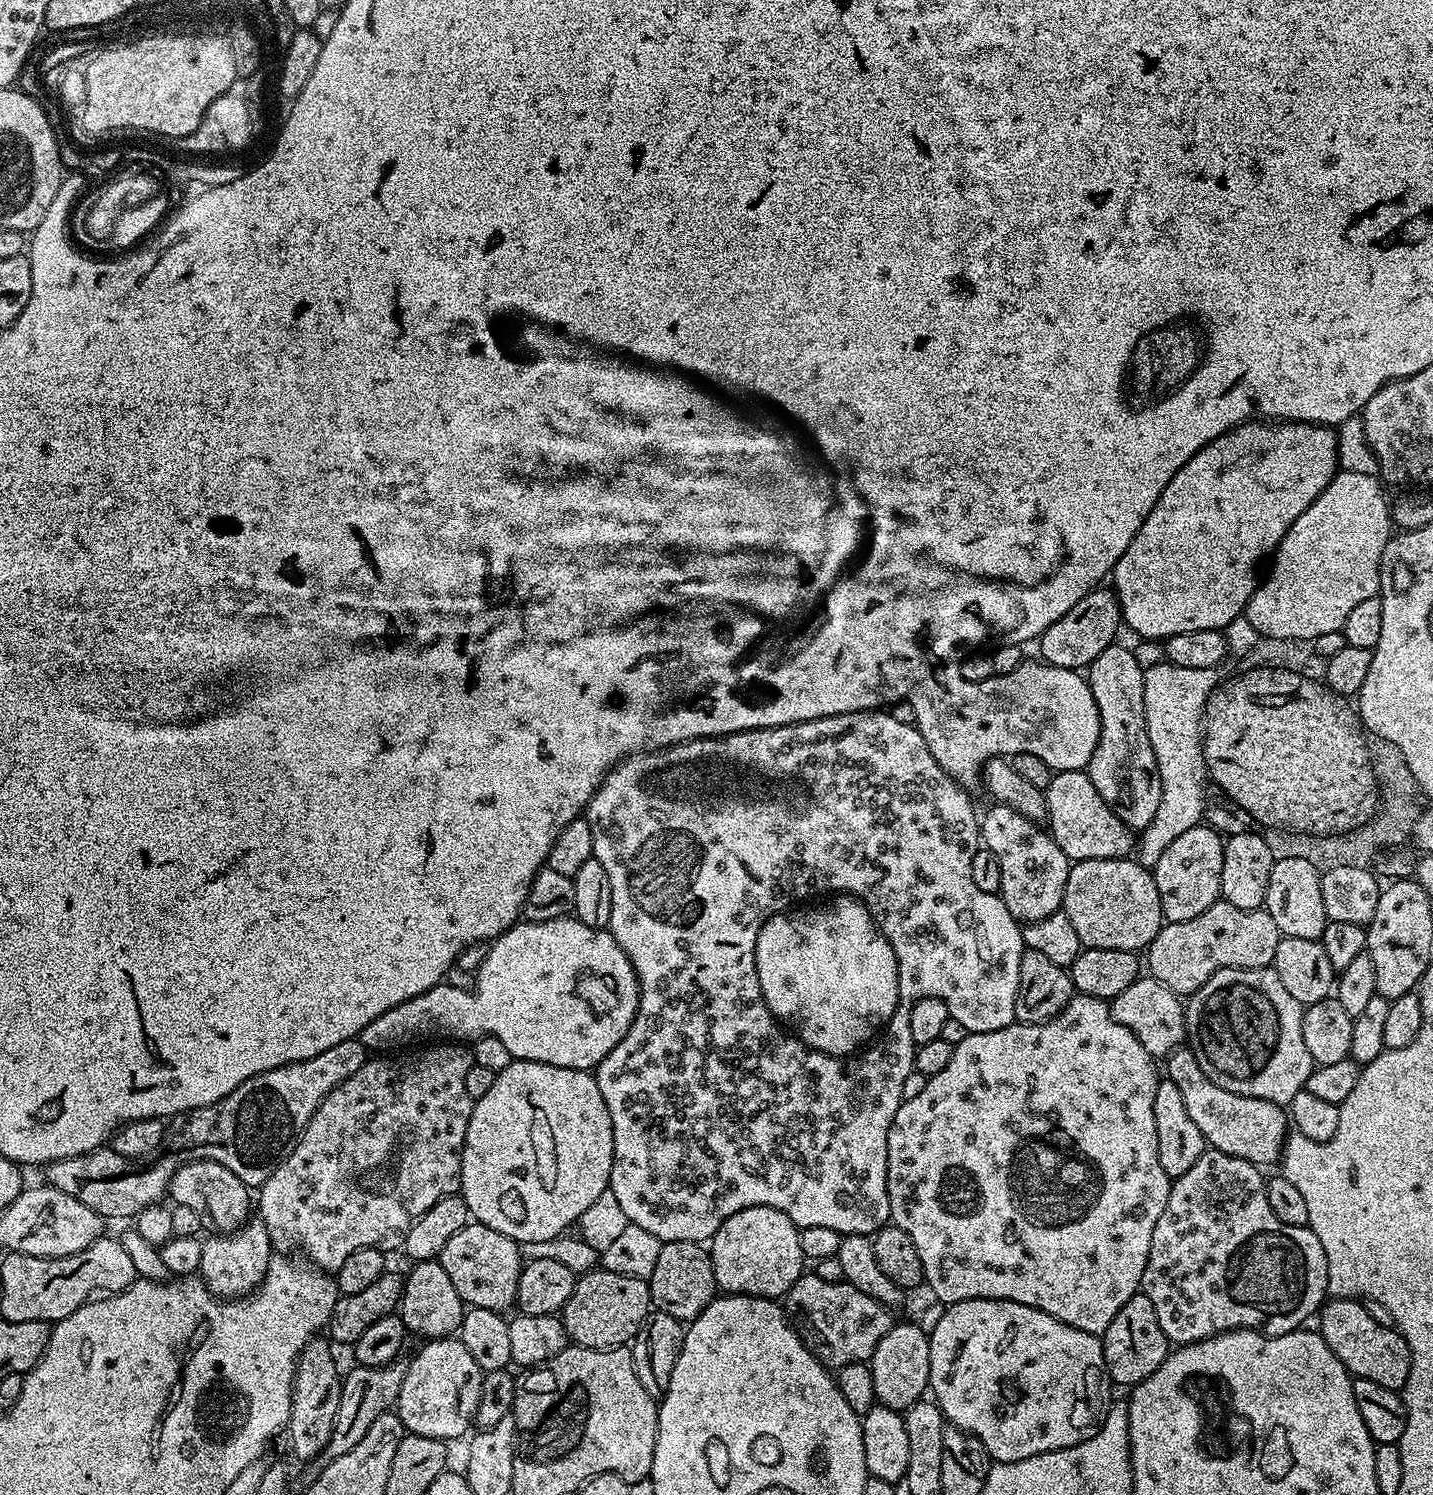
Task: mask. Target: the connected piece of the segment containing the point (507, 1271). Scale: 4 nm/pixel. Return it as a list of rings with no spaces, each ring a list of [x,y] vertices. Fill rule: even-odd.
[[[470,1222],[462,1226],[458,1234],[453,1234],[446,1246],[442,1246],[438,1259],[465,1305],[498,1313],[515,1305],[522,1259],[520,1245],[506,1238],[506,1234],[498,1234],[498,1230],[490,1230],[485,1224]]]

